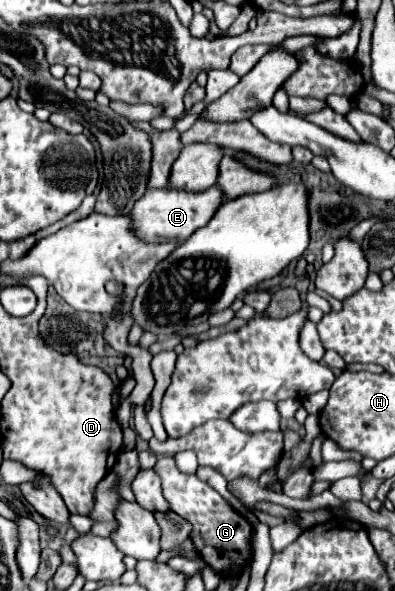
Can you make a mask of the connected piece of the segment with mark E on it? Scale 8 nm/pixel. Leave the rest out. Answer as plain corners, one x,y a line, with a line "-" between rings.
218,186
206,188
204,192
186,192
186,190
178,190
178,188
148,188
148,192
132,208
132,224
136,226
136,234
146,242
184,242
200,226
208,224
208,220
216,214
216,210
224,202
226,202
226,196
220,194

